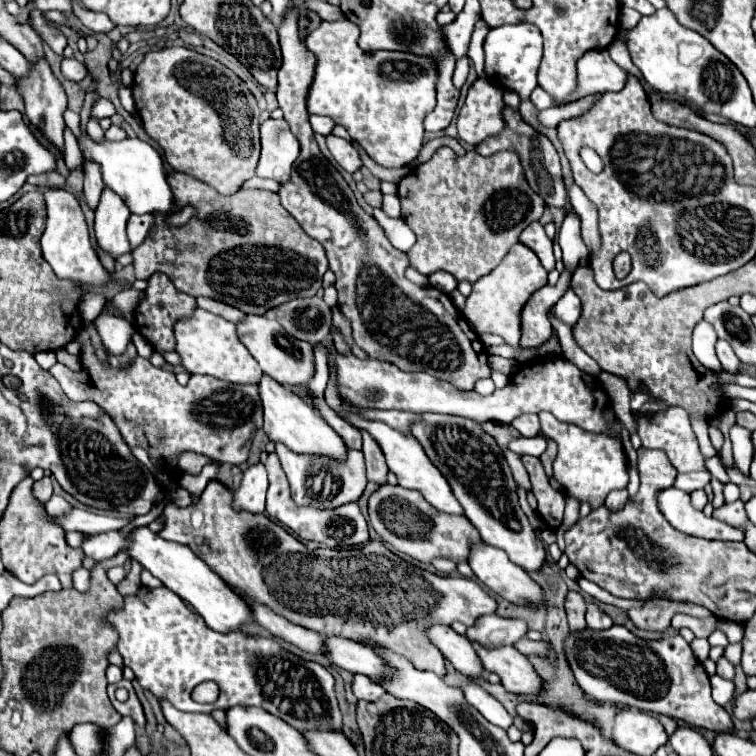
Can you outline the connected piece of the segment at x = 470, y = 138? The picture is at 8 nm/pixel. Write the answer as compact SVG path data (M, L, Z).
M477 78L457 118L459 138L477 146L487 136L495 136L505 128L503 92L487 78Z

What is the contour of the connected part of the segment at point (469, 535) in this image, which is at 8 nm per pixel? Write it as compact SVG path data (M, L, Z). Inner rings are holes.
M383 484L369 498L369 518L375 532L389 542L395 550L407 554L413 560L431 564L435 558L447 558L455 564L467 562L473 542L481 542L481 536L465 516L453 516L439 512L429 502L423 500L419 490L409 490L403 486Z

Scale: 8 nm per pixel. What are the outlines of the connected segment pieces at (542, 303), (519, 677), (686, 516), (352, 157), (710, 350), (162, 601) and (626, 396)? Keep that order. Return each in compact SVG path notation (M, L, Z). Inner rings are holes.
M565 270L557 282L557 286L543 286L539 288L523 306L521 310L521 346L539 346L543 344L553 328L547 318L547 308L551 308L567 290L569 286L569 272Z
M475 644L487 672L501 676L507 692L519 696L539 696L543 692L543 678L535 672L527 656L513 648L481 648Z
M665 488L657 494L657 506L665 520L683 534L705 540L743 540L743 530L721 520L707 518L689 502L689 494L677 488Z
M329 134L325 140L327 140L329 152L333 154L333 158L337 160L339 166L343 166L343 168L345 168L347 172L351 172L351 174L361 168L361 158L359 158L357 150L355 150L345 138L339 138L339 136Z
M701 320L693 330L693 354L709 370L721 370L721 364L715 356L715 342L717 334L705 320Z
M141 586L135 596L125 596L123 608L111 612L107 620L119 630L117 650L125 666L135 672L139 684L181 712L211 714L213 710L227 712L233 706L257 706L285 720L301 734L311 730L335 732L343 728L333 690L335 680L327 668L301 660L271 638L215 632L167 588ZM205 680L217 682L219 698L215 704L193 704L191 690Z
M602 371L598 378L604 389L608 391L616 417L623 422L630 434L636 433L635 419L630 410L630 390L626 382L605 371Z

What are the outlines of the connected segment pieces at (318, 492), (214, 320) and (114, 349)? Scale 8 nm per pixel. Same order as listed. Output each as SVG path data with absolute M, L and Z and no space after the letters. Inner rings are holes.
M283 444L277 446L277 456L291 484L291 498L297 506L315 506L319 510L333 510L347 502L357 502L365 490L367 474L365 474L365 456L361 450L349 450L349 460L345 464L337 464L335 460L315 458L315 456L295 456Z
M197 308L191 318L179 320L175 324L177 338L177 354L181 356L183 366L191 374L209 374L219 380L227 380L233 384L257 384L263 376L259 364L251 358L249 350L237 336L237 324L211 314L207 310Z
M103 314L99 320L95 320L95 326L97 326L97 332L99 332L107 352L115 354L115 356L119 356L127 350L129 342L133 340L133 334L135 334L135 328L125 318L119 318L119 316Z

